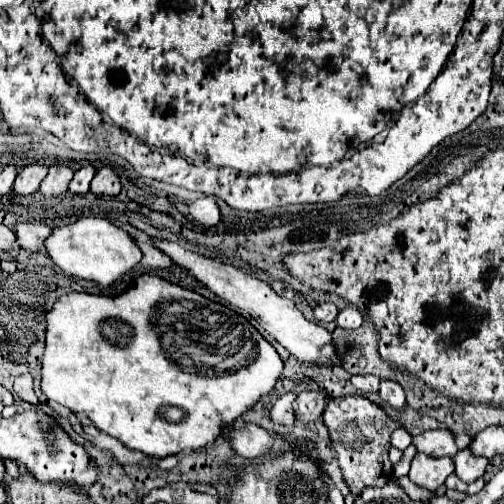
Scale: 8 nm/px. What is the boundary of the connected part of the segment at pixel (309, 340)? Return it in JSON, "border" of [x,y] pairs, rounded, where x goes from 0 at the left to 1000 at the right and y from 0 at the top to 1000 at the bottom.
{"border":[[[308,476],[312,492],[319,492],[335,512],[343,512],[343,520],[351,520],[359,532],[375,536],[391,556],[399,556],[419,579],[427,579],[438,595],[446,595],[458,611],[482,615],[490,619],[498,631],[506,631],[558,687],[565,687],[589,714],[597,714],[609,726],[677,726],[677,710],[669,702],[669,690],[661,683],[657,659],[645,655],[641,647],[613,639],[601,619],[581,603],[581,595],[558,591],[542,579],[542,571],[534,563],[526,563],[514,552],[502,552],[494,544],[486,544],[482,536],[407,512],[399,504],[375,500],[367,492],[359,492],[347,480],[331,480],[331,476]]]}

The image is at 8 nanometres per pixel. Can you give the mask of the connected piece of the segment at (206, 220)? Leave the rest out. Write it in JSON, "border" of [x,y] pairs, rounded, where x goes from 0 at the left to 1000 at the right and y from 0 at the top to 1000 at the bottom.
{"border":[[[419,389],[395,393],[383,405],[375,405],[375,425],[403,448],[427,448],[438,437],[435,409],[431,409],[427,393],[419,393]]]}

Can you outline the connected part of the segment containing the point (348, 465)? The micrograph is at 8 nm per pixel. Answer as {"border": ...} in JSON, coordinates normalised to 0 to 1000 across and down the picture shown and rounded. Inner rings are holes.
{"border":[[[712,782],[665,790],[653,794],[641,817],[641,837],[653,853],[661,889],[669,897],[681,948],[704,984],[712,984],[720,968],[764,964],[764,956],[772,956],[772,944],[780,940],[780,925],[768,909],[768,893],[776,885],[776,857],[788,849],[788,841],[772,833],[768,821],[748,802],[740,802],[736,794]]]}

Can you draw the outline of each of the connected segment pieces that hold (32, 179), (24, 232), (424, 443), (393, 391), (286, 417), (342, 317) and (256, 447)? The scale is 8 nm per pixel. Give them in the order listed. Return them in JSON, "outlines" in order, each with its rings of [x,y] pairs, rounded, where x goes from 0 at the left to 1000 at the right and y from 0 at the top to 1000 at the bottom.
{"outlines":[[[[73,325],[50,329],[46,337],[38,337],[38,345],[30,353],[30,369],[26,369],[30,385],[42,385],[42,389],[69,385],[77,377],[77,365],[89,353],[89,345],[93,345],[89,329],[73,329]]],[[[34,444],[26,456],[34,464],[34,480],[42,484],[42,492],[89,504],[89,476],[101,464],[101,456],[93,448],[85,448],[85,444]]],[[[887,849],[843,853],[827,865],[819,865],[819,885],[827,889],[827,897],[851,901],[859,909],[903,905],[907,901],[907,881],[899,873],[899,861]]],[[[756,754],[752,786],[756,786],[756,794],[760,794],[760,798],[768,798],[772,806],[780,806],[784,813],[804,810],[804,802],[808,802],[800,770],[796,770],[788,758],[776,758],[776,754]]],[[[573,778],[573,782],[558,786],[558,790],[546,798],[546,806],[542,806],[538,817],[534,817],[534,829],[538,829],[546,841],[558,841],[558,845],[581,845],[585,825],[581,825],[581,813],[577,813],[577,798],[585,794],[585,786],[589,786],[589,782]]],[[[688,607],[669,627],[669,647],[677,651],[712,651],[720,643],[720,623],[704,607]]],[[[482,841],[474,853],[454,857],[454,873],[462,893],[494,913],[518,909],[542,897],[542,865],[510,841]]]]}

